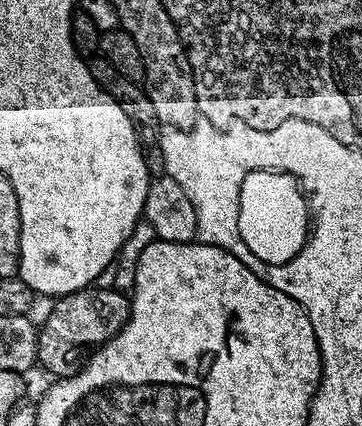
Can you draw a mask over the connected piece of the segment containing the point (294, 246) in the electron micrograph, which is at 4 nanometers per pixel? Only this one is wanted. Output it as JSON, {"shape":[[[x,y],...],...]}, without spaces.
{"shape":[[[273,169],[248,172],[239,192],[238,231],[251,253],[268,265],[281,265],[296,257],[310,232],[310,210],[298,180]]]}

